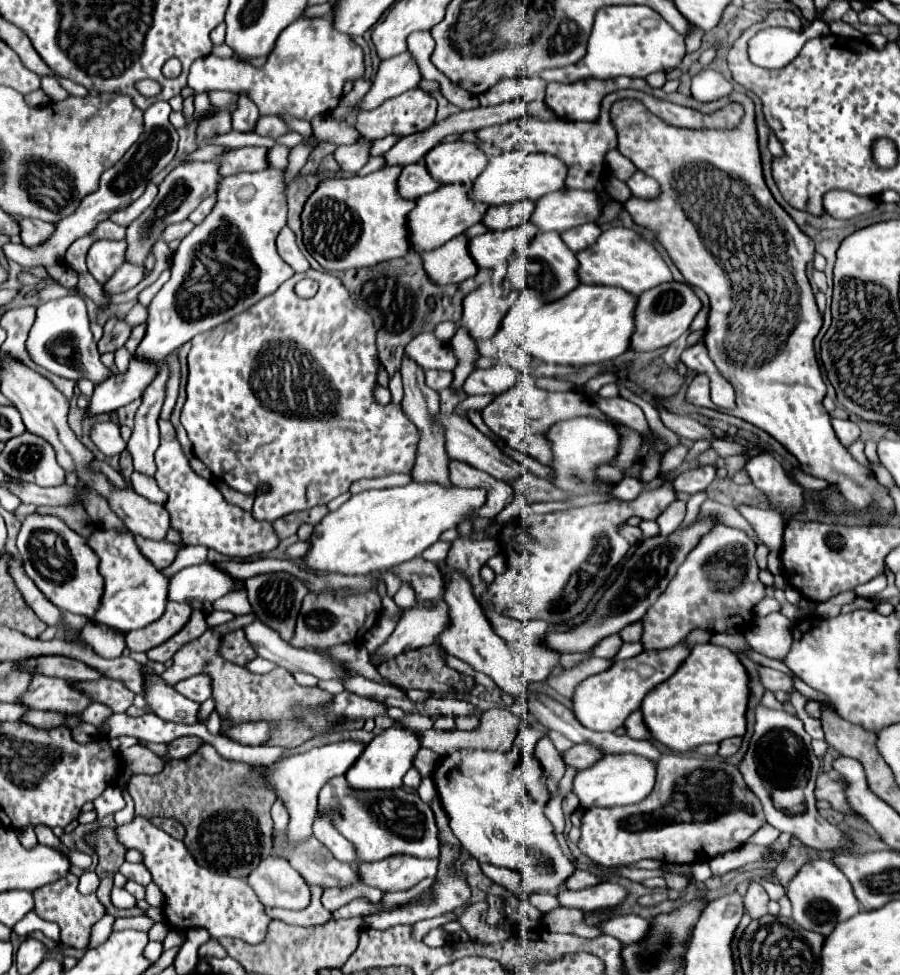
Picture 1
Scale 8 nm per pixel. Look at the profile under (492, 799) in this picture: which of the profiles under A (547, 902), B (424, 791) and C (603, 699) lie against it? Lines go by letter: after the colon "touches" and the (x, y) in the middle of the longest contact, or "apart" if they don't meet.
A: touches (542, 892)
B: touches (435, 785)
C: apart

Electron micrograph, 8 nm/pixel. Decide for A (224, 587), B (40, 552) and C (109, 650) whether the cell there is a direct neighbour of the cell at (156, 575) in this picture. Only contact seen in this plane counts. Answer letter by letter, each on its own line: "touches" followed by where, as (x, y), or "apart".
A: touches (167, 588)
B: touches (100, 575)
C: touches (108, 626)

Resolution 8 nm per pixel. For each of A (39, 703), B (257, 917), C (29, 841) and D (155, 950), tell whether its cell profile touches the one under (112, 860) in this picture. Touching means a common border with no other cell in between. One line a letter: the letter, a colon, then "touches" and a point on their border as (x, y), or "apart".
A: apart
B: touches (119, 841)
C: apart
D: apart

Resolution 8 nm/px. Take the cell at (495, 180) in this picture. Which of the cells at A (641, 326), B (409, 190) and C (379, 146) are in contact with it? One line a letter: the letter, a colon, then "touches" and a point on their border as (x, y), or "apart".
A: apart
B: apart
C: apart

